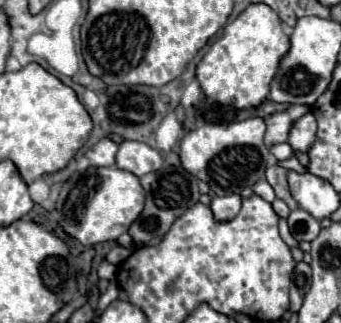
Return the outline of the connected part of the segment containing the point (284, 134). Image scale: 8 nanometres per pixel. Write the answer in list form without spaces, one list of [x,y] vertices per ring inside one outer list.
[[[294,105],[288,107],[286,111],[268,115],[268,117],[264,119],[264,121],[266,121],[266,137],[264,137],[266,147],[272,147],[272,145],[276,145],[276,143],[288,141],[288,133],[290,133],[292,125],[296,123],[296,119],[298,119],[298,113],[294,111]]]

